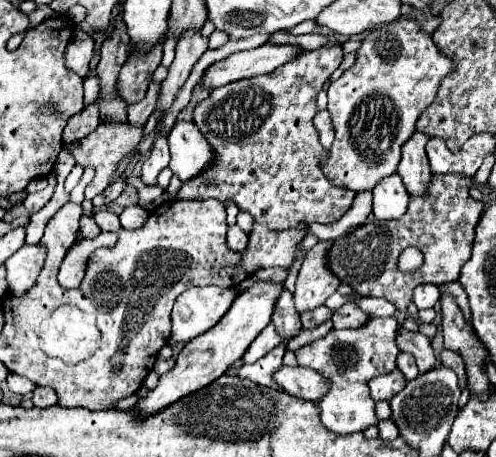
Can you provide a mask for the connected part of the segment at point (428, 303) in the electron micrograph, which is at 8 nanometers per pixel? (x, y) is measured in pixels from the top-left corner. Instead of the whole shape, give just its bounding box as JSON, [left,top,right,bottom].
[414,285,440,309]

